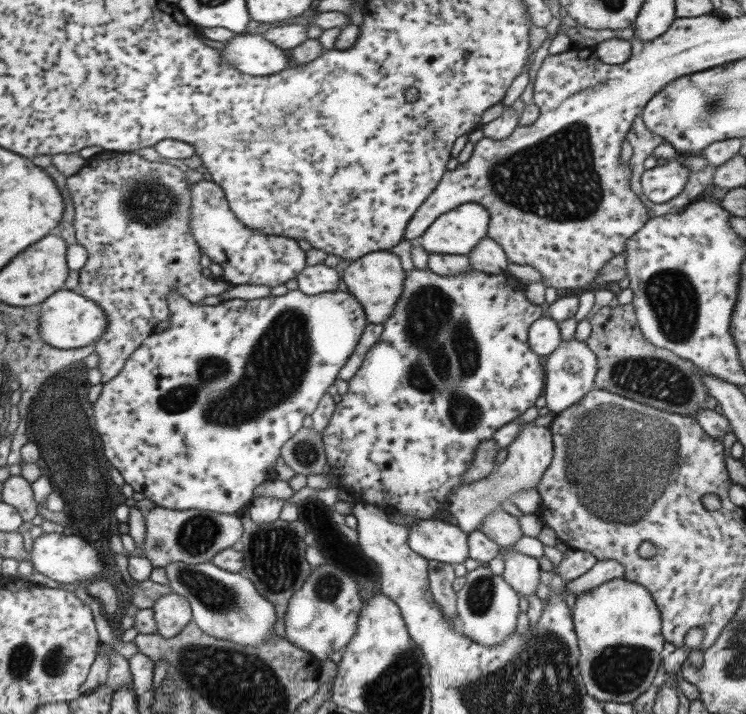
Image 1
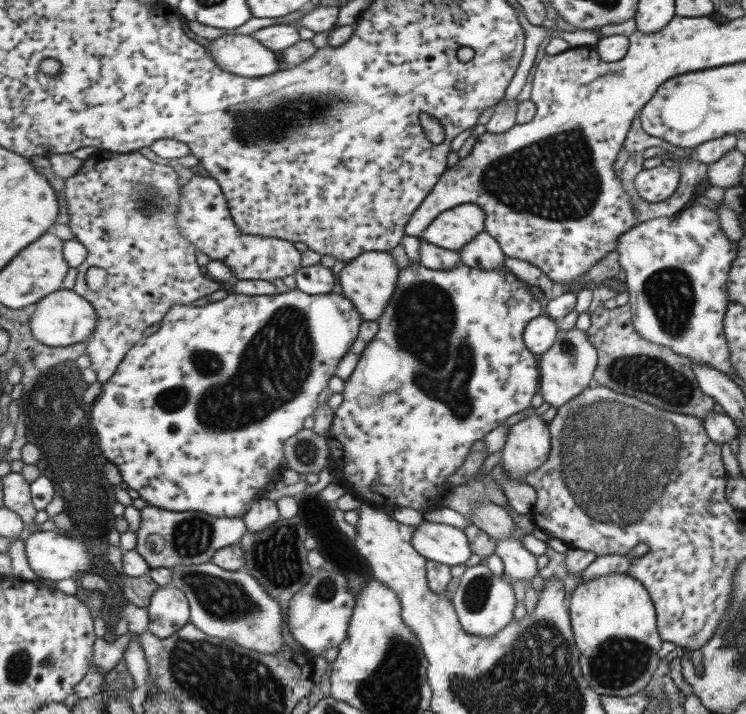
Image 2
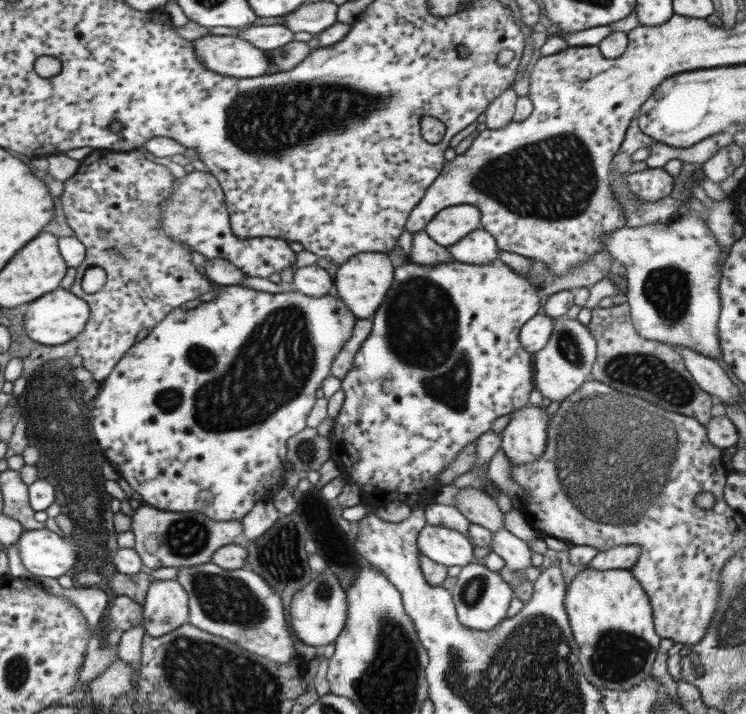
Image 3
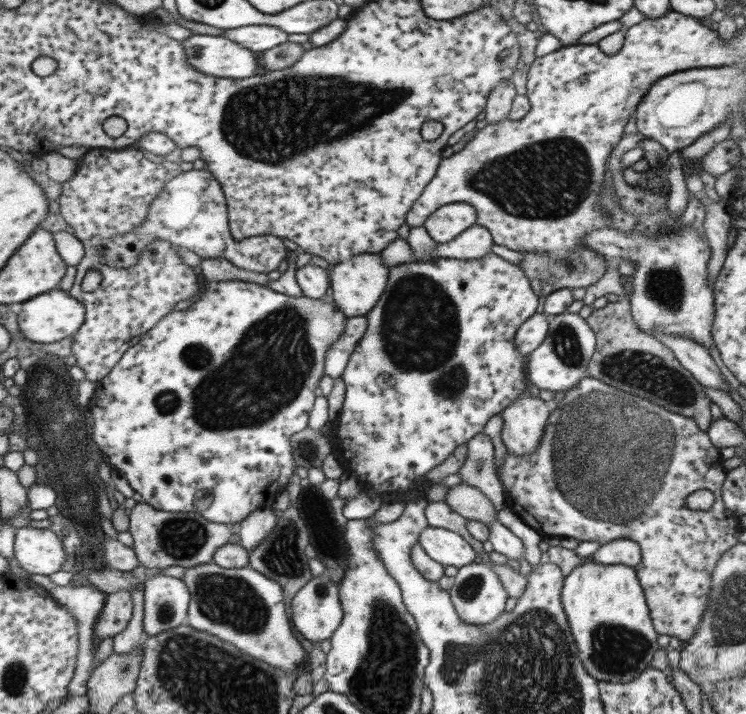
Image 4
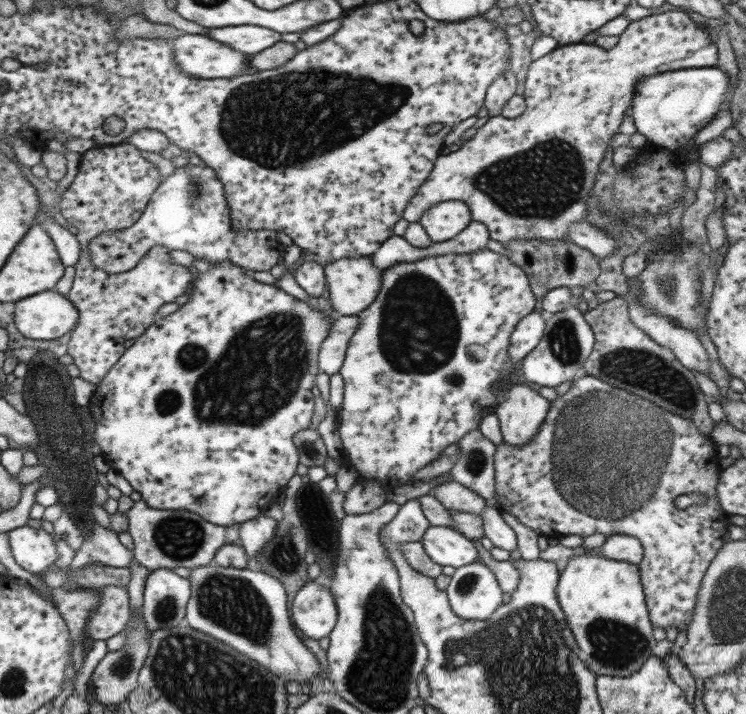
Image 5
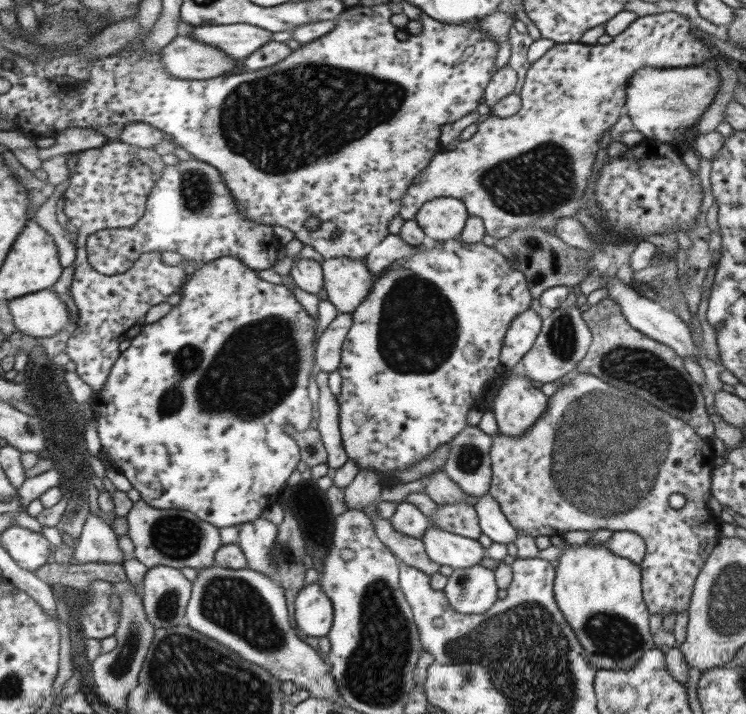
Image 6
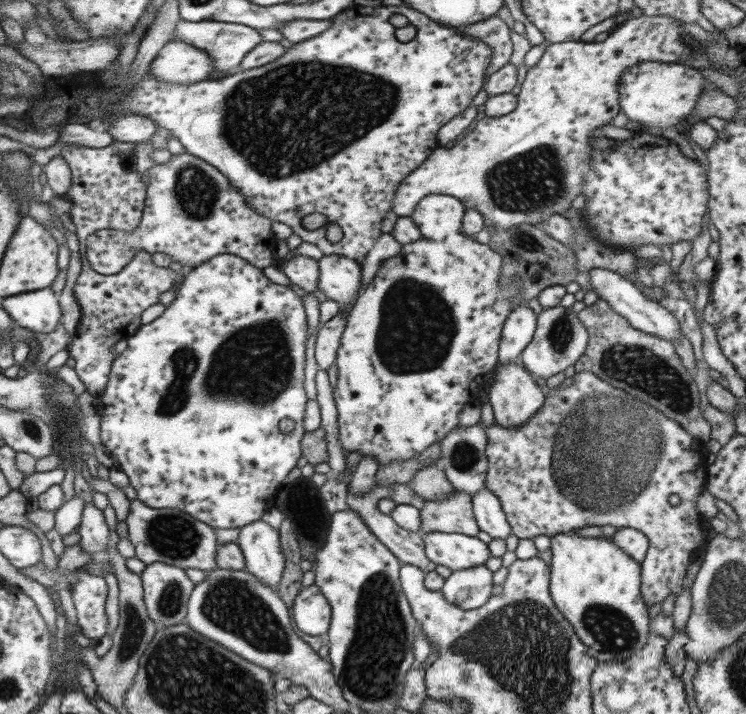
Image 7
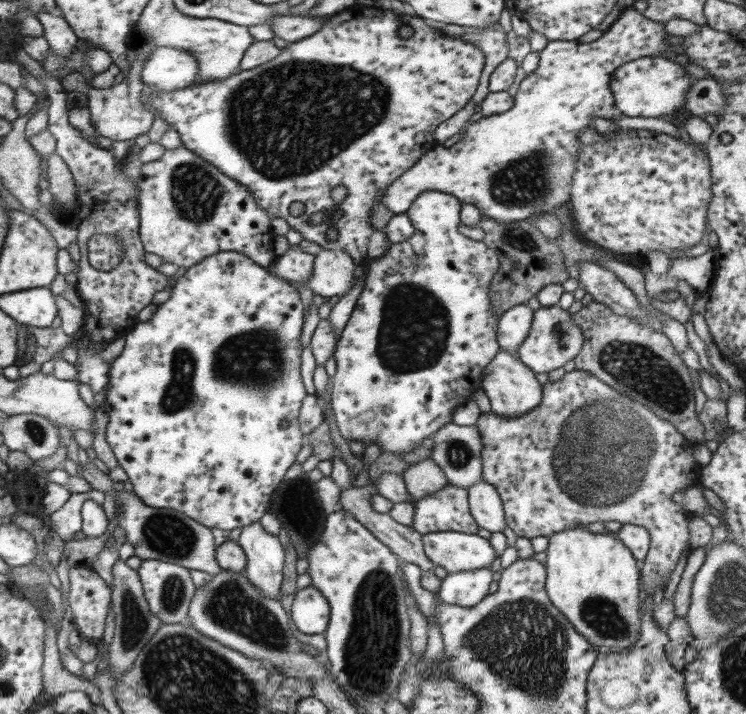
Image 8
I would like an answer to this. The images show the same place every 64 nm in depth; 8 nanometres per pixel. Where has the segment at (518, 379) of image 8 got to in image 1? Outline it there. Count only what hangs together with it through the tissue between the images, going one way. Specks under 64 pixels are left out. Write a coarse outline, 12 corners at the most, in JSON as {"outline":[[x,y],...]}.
{"outline":[[525,424],[507,458],[449,494],[463,534],[523,490],[552,459],[548,427]]}

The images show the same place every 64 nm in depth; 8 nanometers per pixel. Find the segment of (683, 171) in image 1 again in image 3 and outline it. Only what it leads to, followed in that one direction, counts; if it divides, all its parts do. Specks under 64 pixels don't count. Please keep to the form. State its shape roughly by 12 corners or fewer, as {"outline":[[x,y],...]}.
{"outline":[[663,167],[627,174],[627,187],[641,200],[669,195],[674,179]]}

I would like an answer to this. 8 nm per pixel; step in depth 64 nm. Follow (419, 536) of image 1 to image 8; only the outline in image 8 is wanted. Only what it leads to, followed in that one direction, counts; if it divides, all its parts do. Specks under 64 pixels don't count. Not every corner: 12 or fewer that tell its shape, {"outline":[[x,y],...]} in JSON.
{"outline":[[461,531],[421,535],[447,573],[490,568],[489,540]]}

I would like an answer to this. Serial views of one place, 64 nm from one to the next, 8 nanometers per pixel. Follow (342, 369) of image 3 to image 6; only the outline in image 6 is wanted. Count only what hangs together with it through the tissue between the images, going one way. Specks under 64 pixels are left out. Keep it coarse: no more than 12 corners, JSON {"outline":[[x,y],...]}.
{"outline":[[337,313],[314,351],[315,371],[338,370],[351,313]]}

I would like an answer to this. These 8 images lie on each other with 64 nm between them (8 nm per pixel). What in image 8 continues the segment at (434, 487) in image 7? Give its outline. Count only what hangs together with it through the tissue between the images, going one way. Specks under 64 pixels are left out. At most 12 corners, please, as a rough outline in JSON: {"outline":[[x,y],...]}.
{"outline":[[421,460],[401,474],[407,493],[417,500],[445,486],[443,471]]}

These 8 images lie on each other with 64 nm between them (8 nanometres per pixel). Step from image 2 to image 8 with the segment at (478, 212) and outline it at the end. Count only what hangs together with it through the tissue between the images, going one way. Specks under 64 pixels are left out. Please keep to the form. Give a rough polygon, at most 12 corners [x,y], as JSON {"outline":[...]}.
{"outline":[[421,192],[407,209],[423,234],[457,229],[461,202]]}

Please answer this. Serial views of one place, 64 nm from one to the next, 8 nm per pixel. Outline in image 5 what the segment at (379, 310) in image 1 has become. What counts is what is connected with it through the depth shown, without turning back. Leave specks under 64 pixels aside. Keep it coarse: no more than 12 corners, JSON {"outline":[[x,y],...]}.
{"outline":[[369,256],[322,269],[328,302],[340,316],[365,311],[381,288]]}

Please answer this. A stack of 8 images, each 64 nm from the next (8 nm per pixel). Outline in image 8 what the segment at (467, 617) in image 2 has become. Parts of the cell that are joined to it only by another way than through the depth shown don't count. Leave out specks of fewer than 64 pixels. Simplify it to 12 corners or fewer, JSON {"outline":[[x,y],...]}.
{"outline":[[489,568],[447,573],[439,598],[469,608],[488,594]]}

